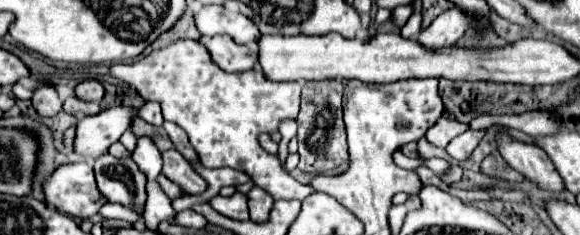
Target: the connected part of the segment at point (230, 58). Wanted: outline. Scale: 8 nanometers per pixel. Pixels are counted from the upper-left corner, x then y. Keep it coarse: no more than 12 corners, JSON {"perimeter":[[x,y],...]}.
{"perimeter":[[225,35],[201,37],[223,71],[247,71],[257,51]]}

